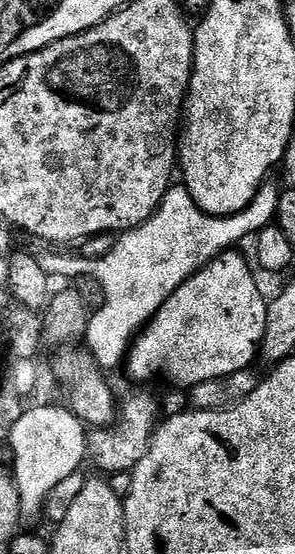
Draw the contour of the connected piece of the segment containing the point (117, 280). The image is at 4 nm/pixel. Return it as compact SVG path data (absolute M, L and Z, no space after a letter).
M177 183L174 184L168 191L165 192L165 197L161 201L161 206L157 208L152 215L149 216L143 224L139 226L138 229L130 229L118 236L116 238L117 241L113 245L113 249L109 249L105 254L102 255L98 261L88 261L85 257L61 257L57 261L57 269L61 273L93 273L93 277L95 280L101 284L101 293L105 296L105 302L102 303L101 306L98 307L97 313L95 312L89 318L89 329L85 332L84 340L86 342L89 341L89 345L87 345L88 352L93 354L93 358L96 359L97 364L101 366L102 370L110 371L109 369L113 369L117 364L124 362L126 360L129 347L131 342L136 338L137 334L141 332L142 329L145 328L146 325L149 324L149 320L152 319L155 314L161 310L163 307L163 303L165 300L171 296L172 293L189 277L195 276L195 274L205 266L208 261L213 260L213 258L219 256L220 253L232 250L234 247L240 246L237 245L240 243L244 237L252 238L254 235L261 232L262 229L268 229L270 226L274 224L275 218L277 216L277 199L279 196L279 189L276 189L272 183L266 183L261 186L261 190L257 192L255 195L255 199L249 204L249 206L244 209L241 213L236 213L235 215L231 215L230 217L213 217L210 213L205 213L195 202L191 199L191 195L187 190L185 190L184 184Z

